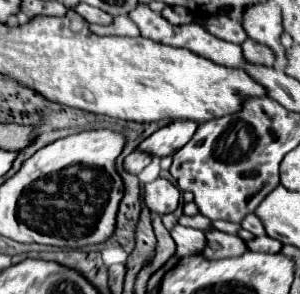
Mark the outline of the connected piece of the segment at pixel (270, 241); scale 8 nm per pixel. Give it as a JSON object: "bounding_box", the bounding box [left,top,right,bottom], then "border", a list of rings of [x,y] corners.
{"bounding_box":[245,236,281,252],"border":[[[257,236],[245,244],[247,244],[247,250],[253,250],[253,252],[279,252],[281,250],[281,242],[269,236]]]}

